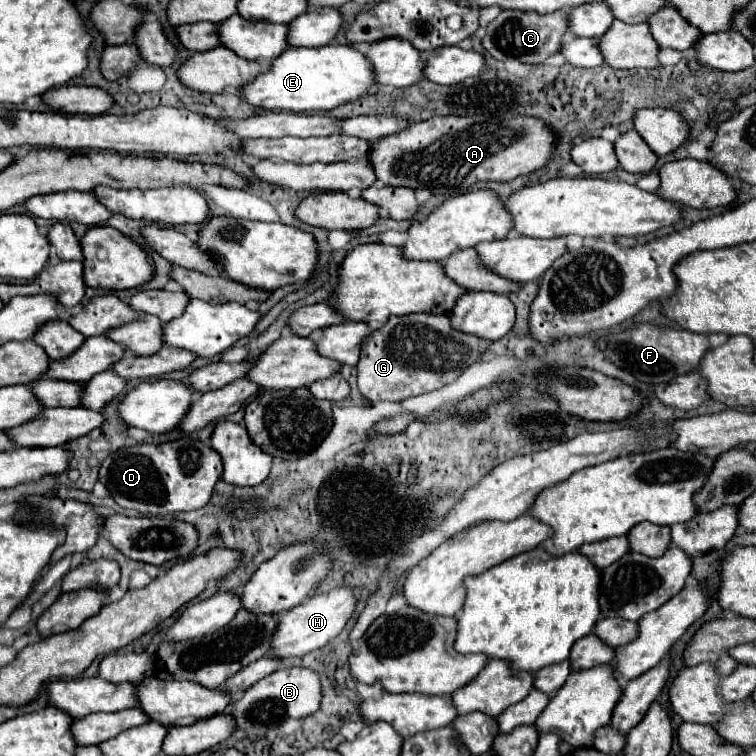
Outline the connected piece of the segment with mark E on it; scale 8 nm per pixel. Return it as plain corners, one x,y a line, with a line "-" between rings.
328,44
322,48
296,48
290,46
280,58
274,58
270,62
270,70
266,74
260,74
254,82
242,88
242,98
258,108
266,110
286,110
286,112
328,112
342,104
356,102
364,94
368,94
370,88
376,86
374,80
374,66
372,62
358,52
352,44

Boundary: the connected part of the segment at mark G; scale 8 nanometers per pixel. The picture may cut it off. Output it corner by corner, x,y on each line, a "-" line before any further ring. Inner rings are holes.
406,314
392,316
388,322
362,340
358,360
358,390
370,400
400,402
410,396
426,394
454,382
462,370
480,360
478,338
460,334
448,326
446,316

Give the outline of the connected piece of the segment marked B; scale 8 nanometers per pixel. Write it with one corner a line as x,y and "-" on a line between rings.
300,666
280,668
276,674
262,678
256,686
248,688
236,702
232,702
232,712
236,714
238,732
246,734
250,740
264,736
268,730
282,724
284,718
306,718
320,708
322,700
322,684
320,676
314,670

